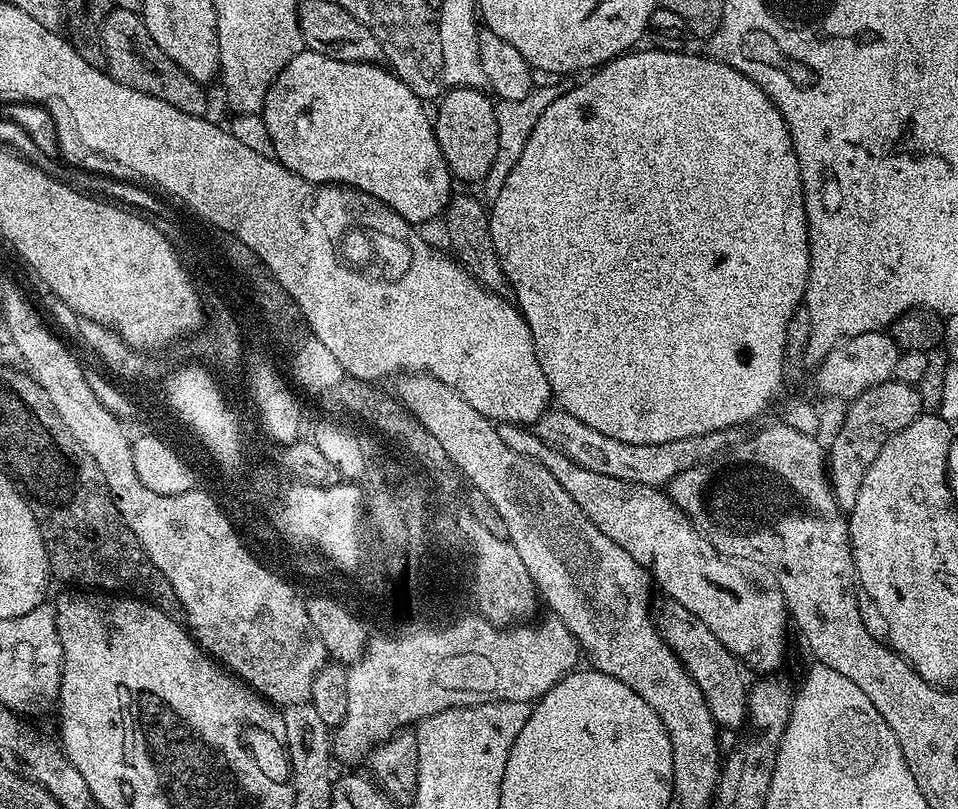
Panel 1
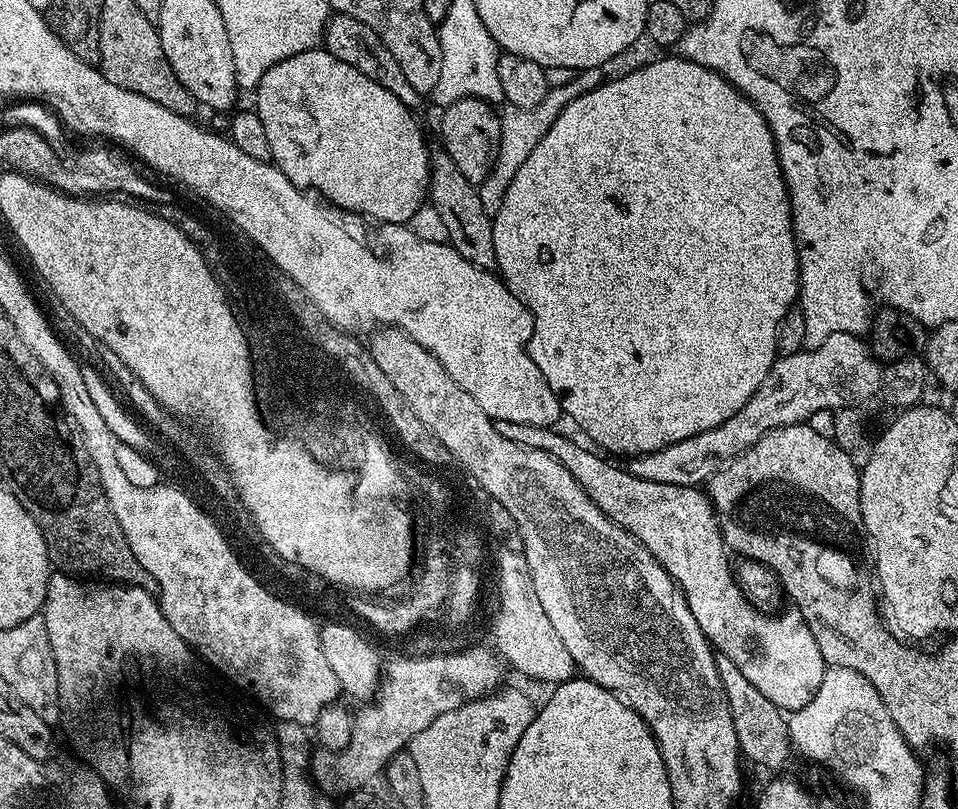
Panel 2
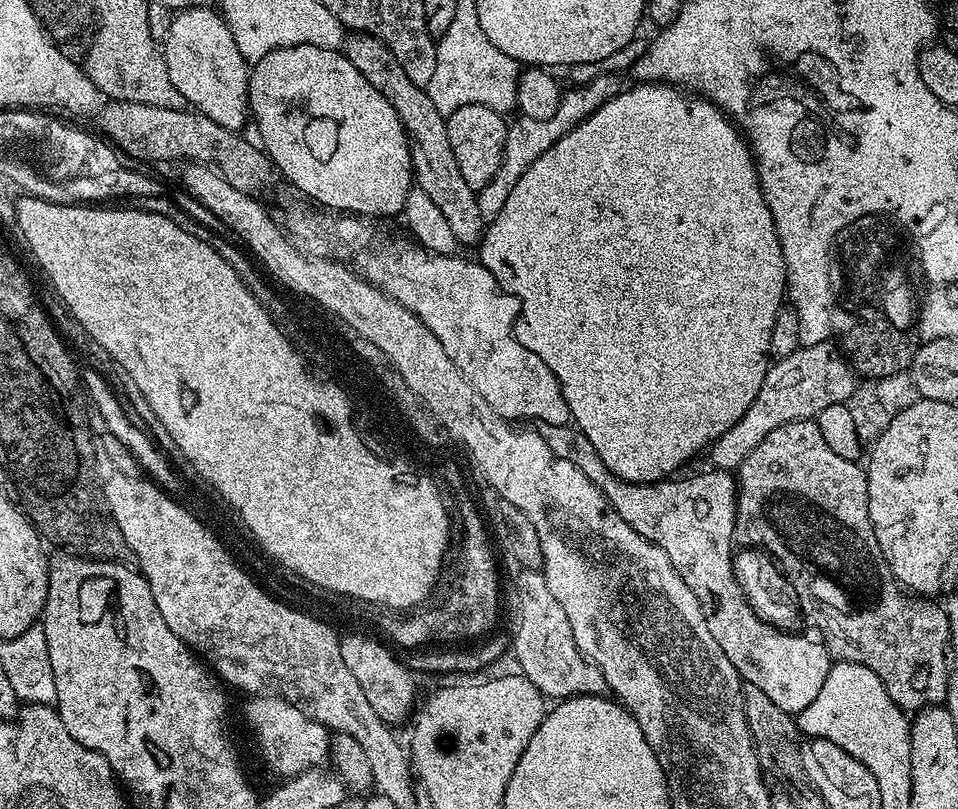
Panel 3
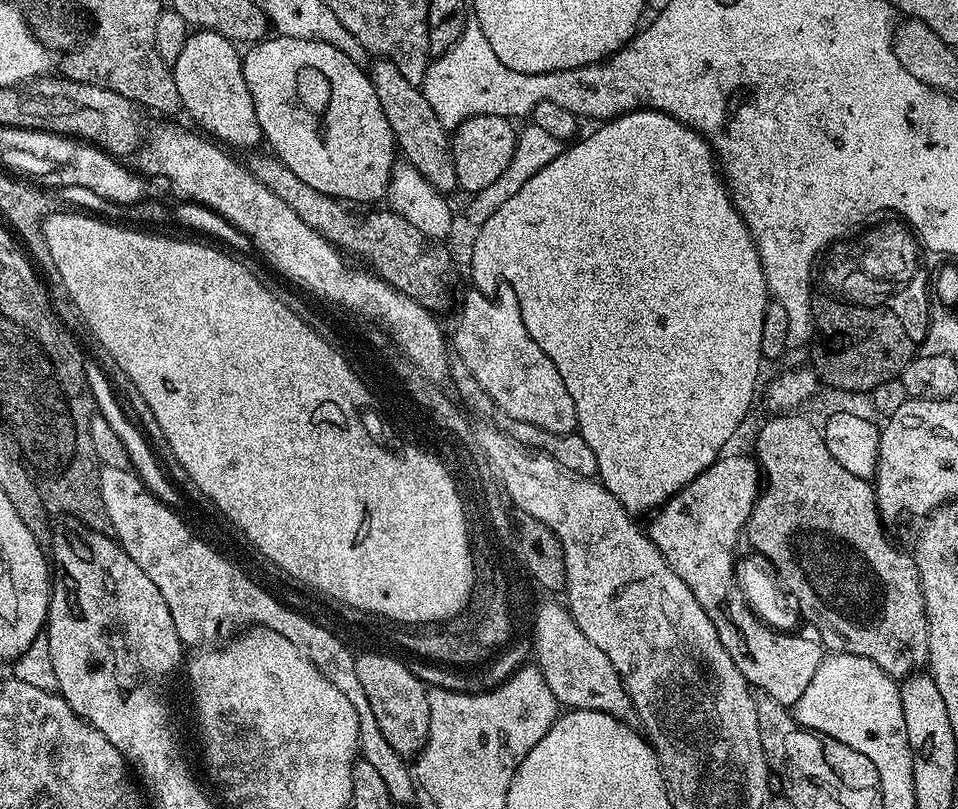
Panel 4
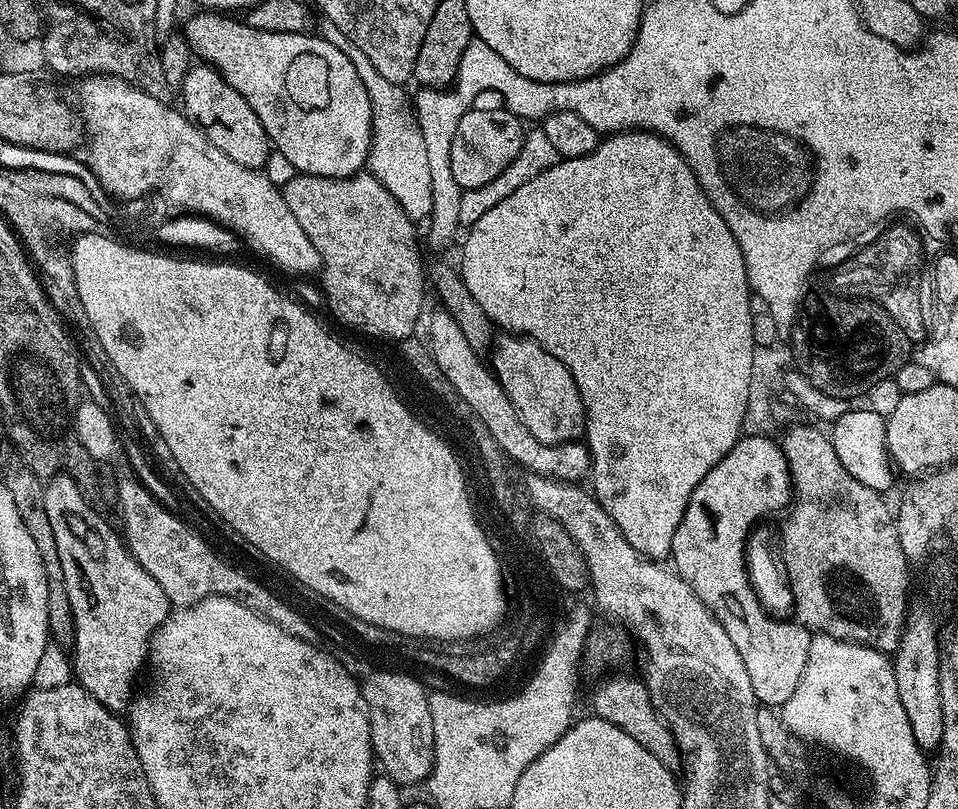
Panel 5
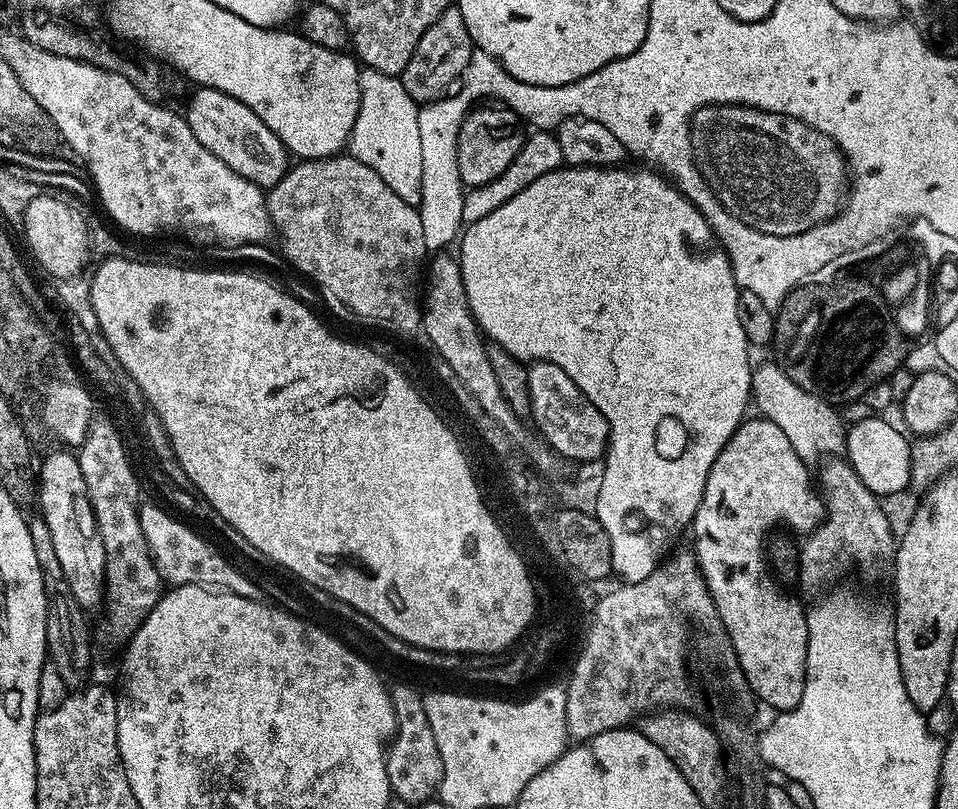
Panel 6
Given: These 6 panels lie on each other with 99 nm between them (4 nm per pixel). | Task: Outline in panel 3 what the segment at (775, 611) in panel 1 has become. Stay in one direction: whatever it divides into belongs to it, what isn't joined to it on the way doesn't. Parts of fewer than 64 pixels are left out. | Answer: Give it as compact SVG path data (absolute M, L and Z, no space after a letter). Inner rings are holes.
M571 423L562 426L539 425L538 431L542 442L558 454L558 458L566 458L566 462L578 466L590 482L594 482L608 499L608 507L626 522L642 538L654 542L670 558L674 570L690 586L694 598L698 598L698 606L702 606L702 618L706 618L706 627L714 637L714 642L722 646L722 654L730 658L734 670L738 670L741 681L744 684L753 684L778 706L778 710L798 714L818 698L826 683L826 674L830 674L834 663L828 654L828 649L819 639L811 640L808 636L795 636L792 630L781 630L772 624L766 623L751 606L751 602L744 596L743 588L736 578L733 568L734 537L736 535L736 477L728 470L707 470L700 472L697 476L688 476L685 480L680 478L669 478L654 484L635 484L620 480L598 458L598 450L590 446L590 438L582 434L580 429Z

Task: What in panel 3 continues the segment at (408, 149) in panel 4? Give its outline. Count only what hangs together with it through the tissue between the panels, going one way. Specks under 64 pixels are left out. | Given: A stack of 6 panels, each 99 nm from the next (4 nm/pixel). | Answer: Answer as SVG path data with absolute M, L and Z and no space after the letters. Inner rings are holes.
M352 32L346 40L346 55L360 73L394 106L398 118L404 127L404 133L412 145L412 174L415 187L429 196L430 202L442 210L446 222L450 222L450 230L454 230L457 245L479 245L486 227L486 221L480 213L480 197L477 189L462 178L462 169L454 158L454 150L450 147L450 138L446 134L446 118L430 102L427 91L410 82L406 78L406 70L402 70L402 62L394 58L394 54L378 38L365 32Z

